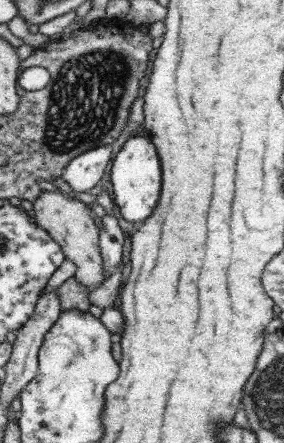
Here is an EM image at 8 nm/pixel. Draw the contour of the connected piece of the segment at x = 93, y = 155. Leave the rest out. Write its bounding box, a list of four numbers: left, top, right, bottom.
[61,145,114,193]

